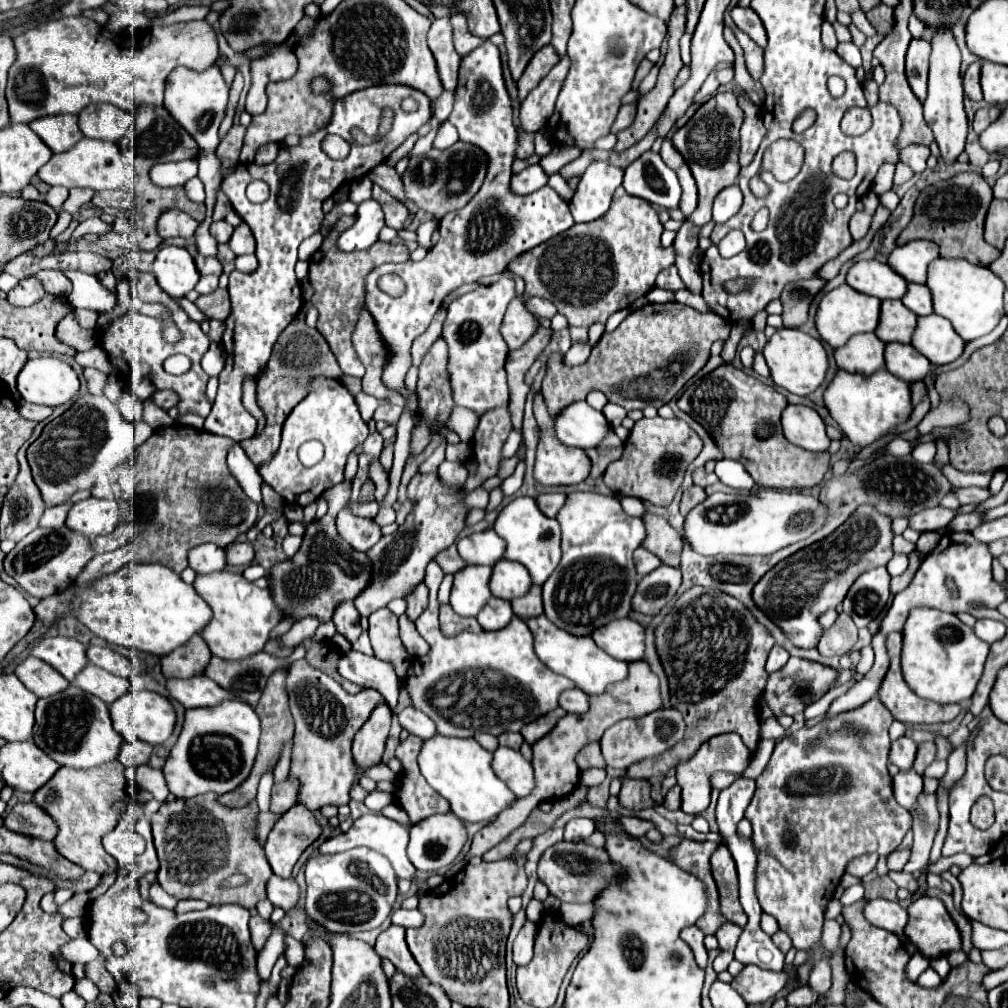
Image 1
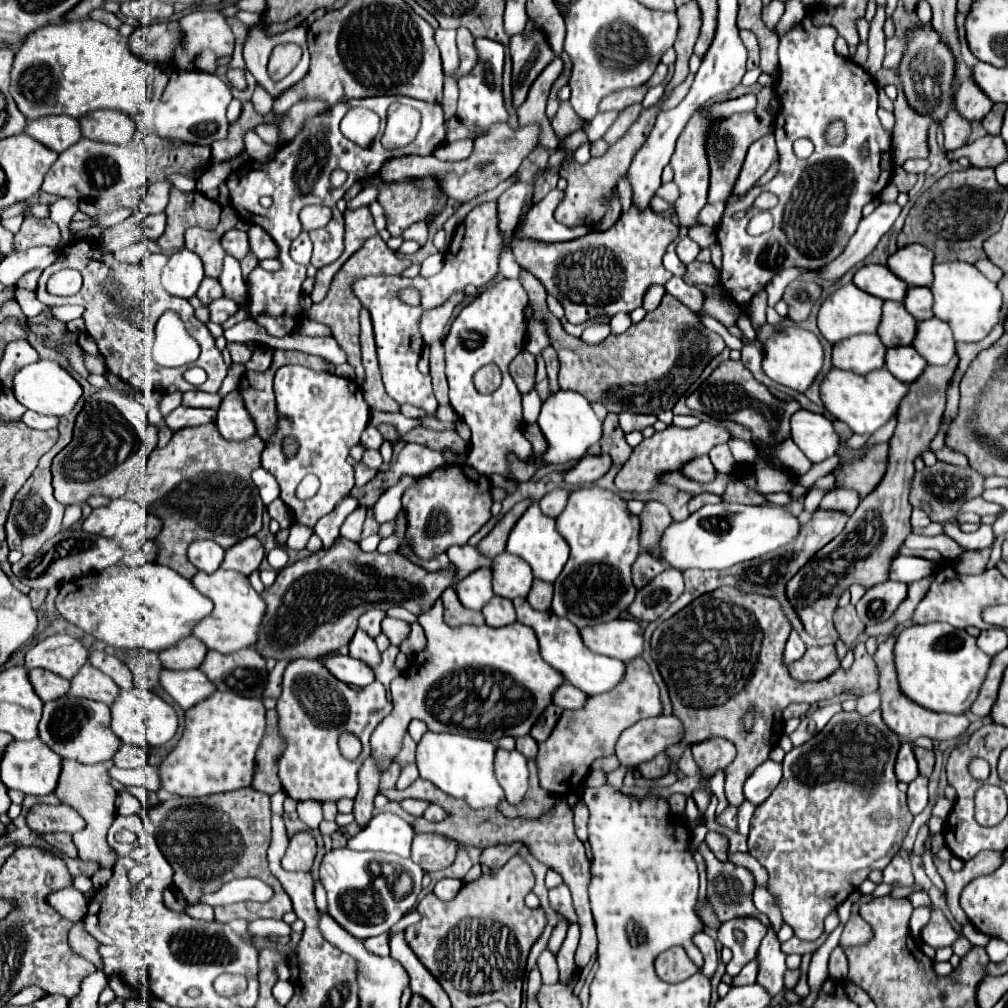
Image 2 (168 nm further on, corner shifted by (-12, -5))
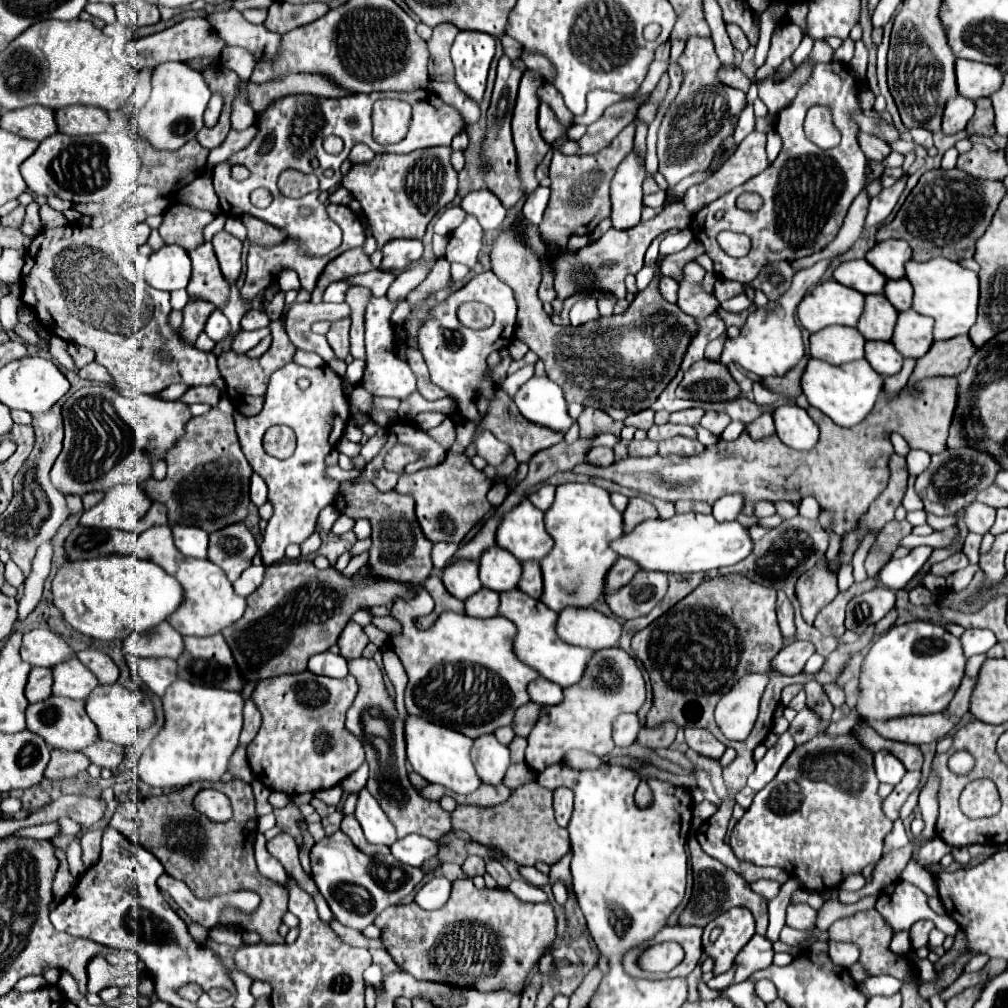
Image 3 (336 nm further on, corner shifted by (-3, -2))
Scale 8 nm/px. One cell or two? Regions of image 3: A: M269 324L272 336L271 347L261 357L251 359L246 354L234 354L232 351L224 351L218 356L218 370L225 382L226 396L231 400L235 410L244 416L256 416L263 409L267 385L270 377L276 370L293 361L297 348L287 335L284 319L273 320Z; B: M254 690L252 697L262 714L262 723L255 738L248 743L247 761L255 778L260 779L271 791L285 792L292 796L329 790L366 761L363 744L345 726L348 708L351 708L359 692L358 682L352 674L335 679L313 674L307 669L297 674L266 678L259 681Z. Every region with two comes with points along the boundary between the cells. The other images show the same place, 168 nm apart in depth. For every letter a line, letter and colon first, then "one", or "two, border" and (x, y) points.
A: one
B: one

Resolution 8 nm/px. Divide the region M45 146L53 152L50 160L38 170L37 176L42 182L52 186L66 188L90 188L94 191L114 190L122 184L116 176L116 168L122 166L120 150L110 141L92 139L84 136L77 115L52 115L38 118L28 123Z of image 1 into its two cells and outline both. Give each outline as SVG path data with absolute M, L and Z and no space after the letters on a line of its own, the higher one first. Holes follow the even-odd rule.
M52 115L28 123L53 154L61 154L84 139L77 115Z
M84 137L72 149L61 154L53 154L50 160L38 170L37 176L50 187L90 188L94 191L114 190L122 184L122 180L118 180L116 176L118 166L122 166L122 158L116 144Z

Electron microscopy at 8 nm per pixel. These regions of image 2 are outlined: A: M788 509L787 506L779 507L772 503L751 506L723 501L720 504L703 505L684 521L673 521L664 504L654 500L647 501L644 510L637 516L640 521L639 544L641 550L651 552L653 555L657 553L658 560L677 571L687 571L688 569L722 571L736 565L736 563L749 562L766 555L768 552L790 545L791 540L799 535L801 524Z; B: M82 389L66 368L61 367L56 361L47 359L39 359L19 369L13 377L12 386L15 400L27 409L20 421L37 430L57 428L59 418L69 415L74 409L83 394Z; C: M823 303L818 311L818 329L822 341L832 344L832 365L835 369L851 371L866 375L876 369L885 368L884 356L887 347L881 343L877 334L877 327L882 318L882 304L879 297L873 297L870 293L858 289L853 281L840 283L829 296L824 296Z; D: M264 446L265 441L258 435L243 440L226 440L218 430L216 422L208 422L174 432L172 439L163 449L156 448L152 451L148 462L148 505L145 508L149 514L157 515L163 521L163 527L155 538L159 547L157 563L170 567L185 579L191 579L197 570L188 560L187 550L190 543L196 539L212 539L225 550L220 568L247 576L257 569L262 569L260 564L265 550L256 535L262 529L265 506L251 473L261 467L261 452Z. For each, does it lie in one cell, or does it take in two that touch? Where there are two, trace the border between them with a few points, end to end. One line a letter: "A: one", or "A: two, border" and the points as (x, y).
A: two, border (673, 522), (659, 536), (657, 553)
B: two, border (27, 410), (29, 409), (42, 415), (54, 415), (58, 418)
C: two, border (876, 334), (852, 334), (832, 344)
D: two, border (255, 536), (244, 537), (225, 550)

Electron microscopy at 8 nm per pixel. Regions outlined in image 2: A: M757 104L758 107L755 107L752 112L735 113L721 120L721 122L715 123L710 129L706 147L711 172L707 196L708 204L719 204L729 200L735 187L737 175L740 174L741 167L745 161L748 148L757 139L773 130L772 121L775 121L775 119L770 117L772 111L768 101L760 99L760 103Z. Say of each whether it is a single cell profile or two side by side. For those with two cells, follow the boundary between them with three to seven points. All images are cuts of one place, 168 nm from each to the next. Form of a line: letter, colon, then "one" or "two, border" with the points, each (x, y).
A: one

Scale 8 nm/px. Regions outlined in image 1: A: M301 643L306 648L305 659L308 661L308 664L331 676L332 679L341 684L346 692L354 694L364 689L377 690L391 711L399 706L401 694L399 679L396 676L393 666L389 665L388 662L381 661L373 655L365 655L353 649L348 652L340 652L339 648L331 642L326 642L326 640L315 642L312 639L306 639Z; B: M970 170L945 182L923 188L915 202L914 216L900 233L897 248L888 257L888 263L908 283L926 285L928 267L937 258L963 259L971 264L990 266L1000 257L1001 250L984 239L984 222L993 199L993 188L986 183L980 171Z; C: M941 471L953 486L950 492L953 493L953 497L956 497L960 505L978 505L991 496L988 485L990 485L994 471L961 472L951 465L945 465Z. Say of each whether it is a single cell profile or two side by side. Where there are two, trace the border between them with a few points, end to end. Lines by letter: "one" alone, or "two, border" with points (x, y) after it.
A: two, border (342, 652), (342, 656), (338, 660), (338, 672), (351, 681), (360, 683), (365, 688)
B: two, border (897, 246), (916, 239), (930, 239), (938, 247), (941, 256)
C: two, border (953, 488), (958, 486), (987, 488)

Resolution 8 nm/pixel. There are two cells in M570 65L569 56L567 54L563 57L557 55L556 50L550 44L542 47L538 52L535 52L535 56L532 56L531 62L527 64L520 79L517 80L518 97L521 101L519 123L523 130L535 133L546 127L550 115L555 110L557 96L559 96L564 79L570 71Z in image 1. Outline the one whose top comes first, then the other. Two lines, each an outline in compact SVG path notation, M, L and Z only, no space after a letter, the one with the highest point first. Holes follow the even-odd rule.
M550 44L535 52L535 56L532 56L531 62L527 64L520 79L517 80L520 101L523 101L527 94L540 83L540 80L548 75L560 59L561 56L557 55L556 50Z
M567 54L561 57L548 75L542 78L540 83L521 101L519 123L523 130L535 133L546 127L550 115L555 110L557 96L570 71L570 65L571 61Z

